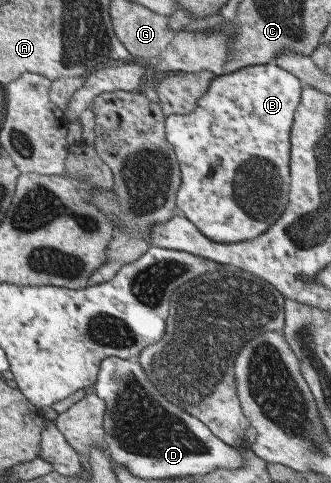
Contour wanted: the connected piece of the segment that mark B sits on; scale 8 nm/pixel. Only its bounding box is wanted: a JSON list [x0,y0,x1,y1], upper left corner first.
[167,65,301,242]

